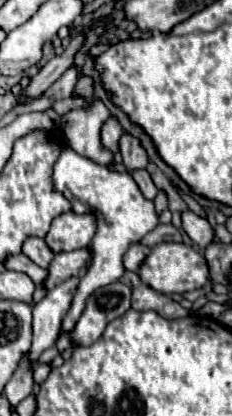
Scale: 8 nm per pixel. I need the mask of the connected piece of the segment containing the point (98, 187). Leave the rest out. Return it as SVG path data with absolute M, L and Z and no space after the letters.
M65 148L57 158L57 162L53 164L51 178L55 190L65 194L75 214L93 214L97 218L97 232L93 238L93 262L77 286L69 314L61 322L61 332L69 334L73 332L75 324L83 314L89 294L93 294L101 286L117 282L123 276L125 272L123 254L133 242L139 242L147 232L151 232L159 224L159 216L155 214L153 202L143 198L131 174L111 172L107 166L101 166L85 156L79 156L71 148Z

